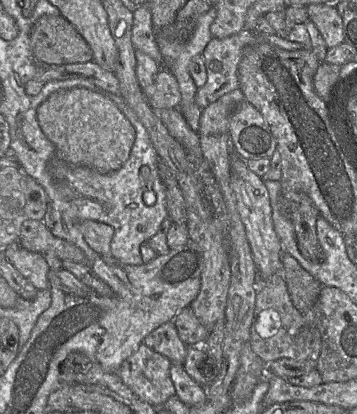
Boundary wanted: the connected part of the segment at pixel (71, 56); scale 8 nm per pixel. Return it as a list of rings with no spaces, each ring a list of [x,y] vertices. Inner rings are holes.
[[[63,16],[39,18],[30,31],[30,45],[40,64],[58,66],[94,61],[89,44]]]

